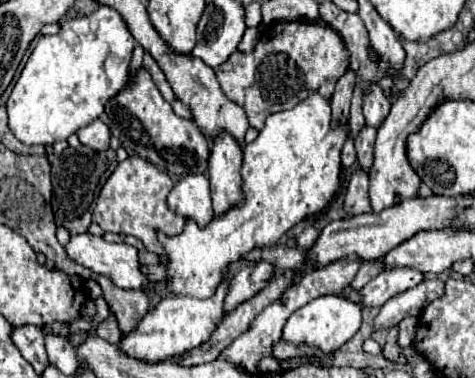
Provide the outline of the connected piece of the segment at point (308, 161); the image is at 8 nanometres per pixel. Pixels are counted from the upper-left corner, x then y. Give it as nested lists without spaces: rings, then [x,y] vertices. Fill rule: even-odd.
[[[320,94],[310,96],[292,110],[270,114],[258,138],[246,144],[242,150],[242,204],[226,210],[220,216],[214,216],[204,228],[200,228],[194,220],[186,218],[182,234],[168,236],[164,232],[158,232],[158,242],[164,246],[162,264],[166,266],[168,290],[174,296],[212,296],[224,280],[224,274],[228,272],[230,264],[242,260],[242,256],[252,252],[254,248],[274,246],[294,224],[304,220],[308,214],[316,214],[322,208],[326,208],[340,186],[340,150],[342,140],[346,140],[346,136],[346,126],[330,126],[330,102]]]

